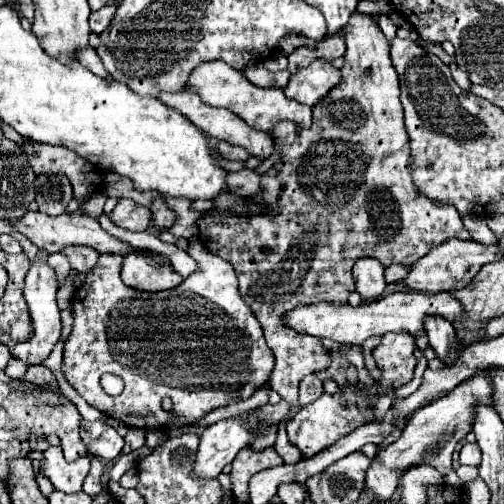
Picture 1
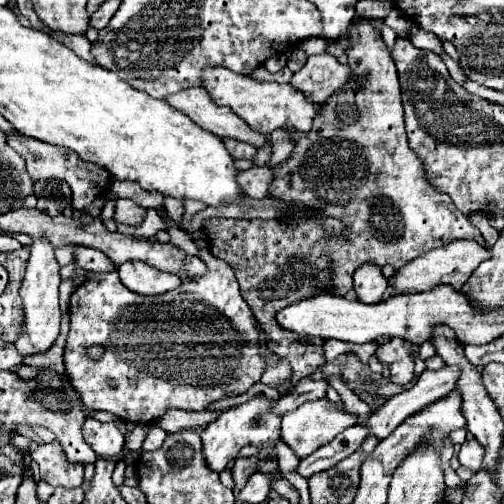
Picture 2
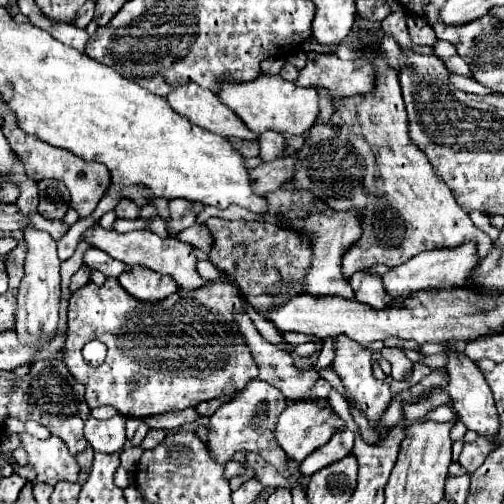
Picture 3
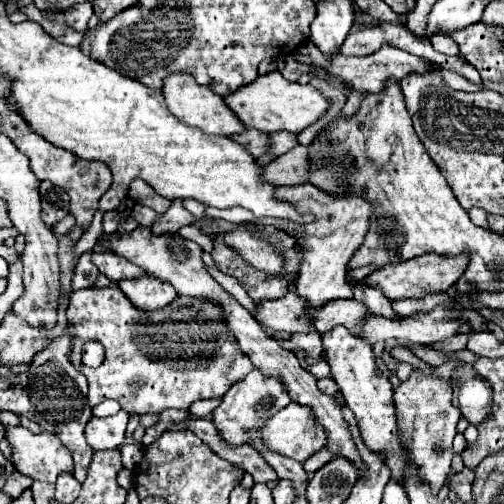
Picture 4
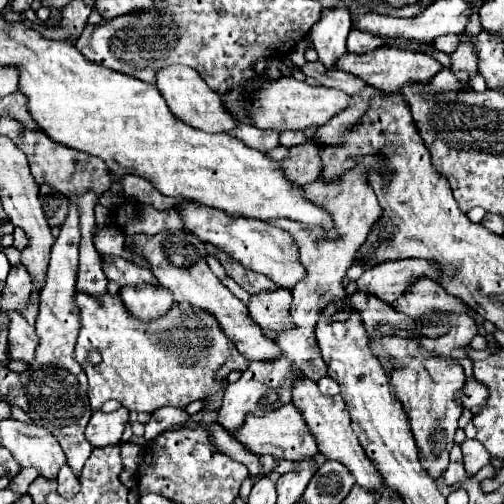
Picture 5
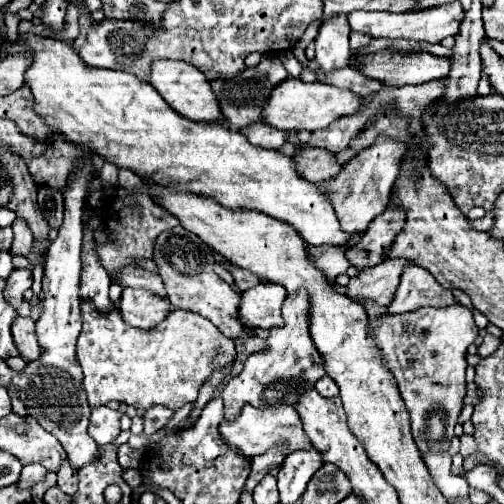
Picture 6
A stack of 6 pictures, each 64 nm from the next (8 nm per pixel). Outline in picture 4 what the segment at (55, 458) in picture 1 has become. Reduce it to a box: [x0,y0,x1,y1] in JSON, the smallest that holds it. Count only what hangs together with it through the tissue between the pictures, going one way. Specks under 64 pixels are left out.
[4,426,72,482]

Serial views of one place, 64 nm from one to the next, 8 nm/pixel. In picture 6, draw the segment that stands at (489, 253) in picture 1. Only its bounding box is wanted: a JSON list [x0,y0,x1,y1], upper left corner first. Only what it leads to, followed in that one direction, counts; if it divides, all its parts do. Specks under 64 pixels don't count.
[346,258,406,306]

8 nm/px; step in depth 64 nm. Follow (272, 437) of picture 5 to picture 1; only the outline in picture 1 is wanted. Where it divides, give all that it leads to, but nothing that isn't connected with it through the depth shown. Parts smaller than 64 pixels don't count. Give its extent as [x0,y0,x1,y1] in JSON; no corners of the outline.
[286,390,374,456]

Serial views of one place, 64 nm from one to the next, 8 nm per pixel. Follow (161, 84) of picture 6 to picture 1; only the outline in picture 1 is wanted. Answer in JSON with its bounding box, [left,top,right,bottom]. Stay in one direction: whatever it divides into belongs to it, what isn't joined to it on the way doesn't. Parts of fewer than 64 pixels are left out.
[160,90,274,158]

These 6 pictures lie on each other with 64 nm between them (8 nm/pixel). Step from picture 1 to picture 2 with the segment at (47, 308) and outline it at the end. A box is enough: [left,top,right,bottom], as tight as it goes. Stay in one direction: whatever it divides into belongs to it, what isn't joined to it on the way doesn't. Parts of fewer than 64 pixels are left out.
[16,238,61,356]

